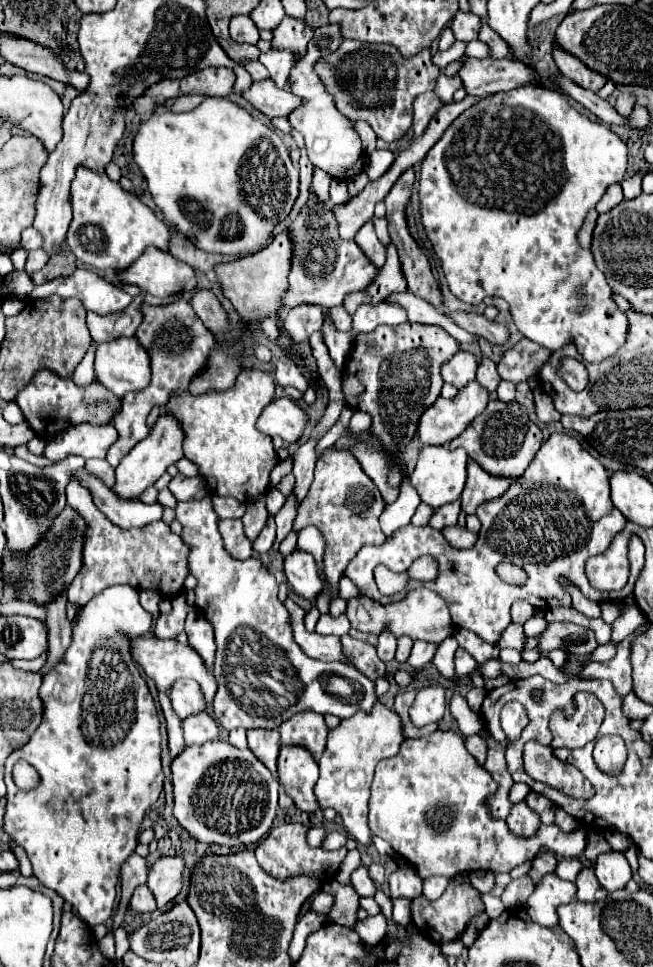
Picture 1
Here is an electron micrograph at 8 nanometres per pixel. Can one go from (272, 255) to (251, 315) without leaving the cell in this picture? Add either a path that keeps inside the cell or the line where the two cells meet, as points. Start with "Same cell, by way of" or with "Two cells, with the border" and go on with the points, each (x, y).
Same cell, by way of (268, 285)

